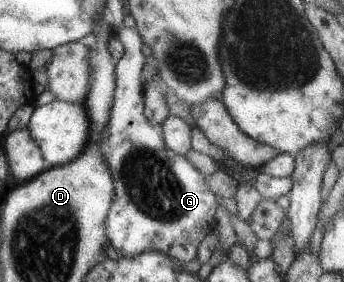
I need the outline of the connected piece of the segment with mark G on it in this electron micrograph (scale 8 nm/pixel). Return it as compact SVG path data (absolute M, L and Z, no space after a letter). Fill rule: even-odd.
M122 25L116 32L124 46L124 55L115 63L115 88L107 126L101 133L99 153L106 160L113 177L115 194L108 215L106 231L109 243L124 257L140 255L146 250L156 250L185 265L197 257L200 242L215 230L217 202L206 176L182 154L166 147L161 124L153 124L144 113L144 77L142 70L146 57L142 53L143 39L138 30Z

